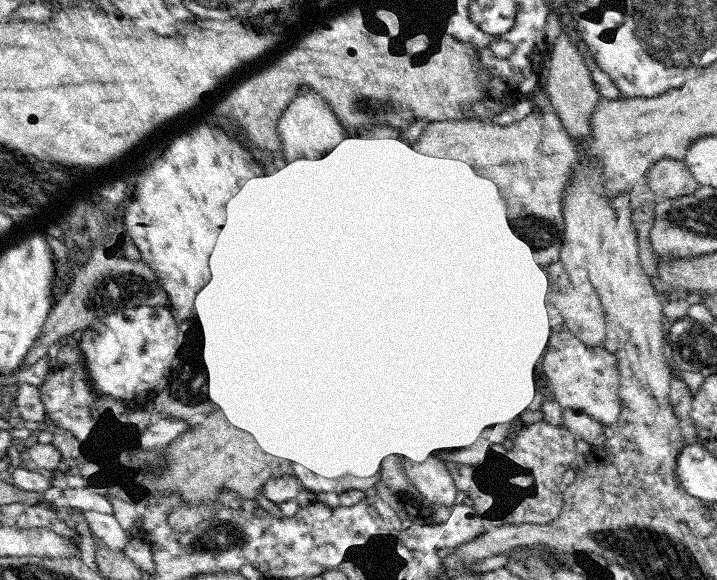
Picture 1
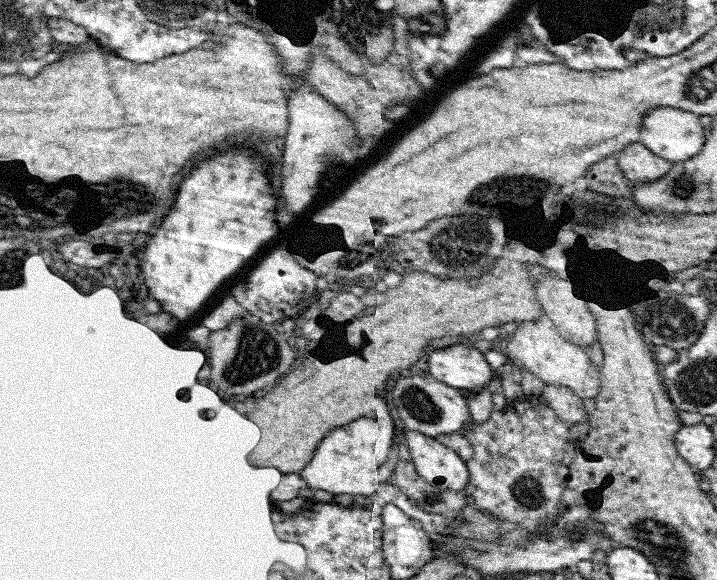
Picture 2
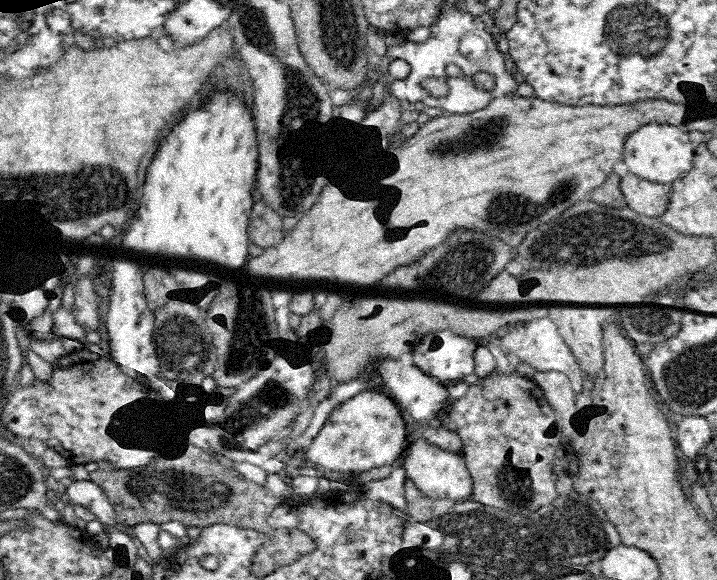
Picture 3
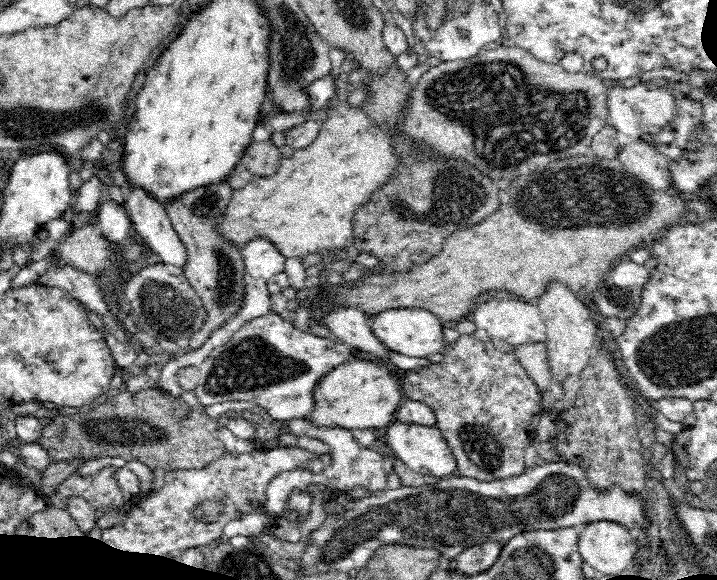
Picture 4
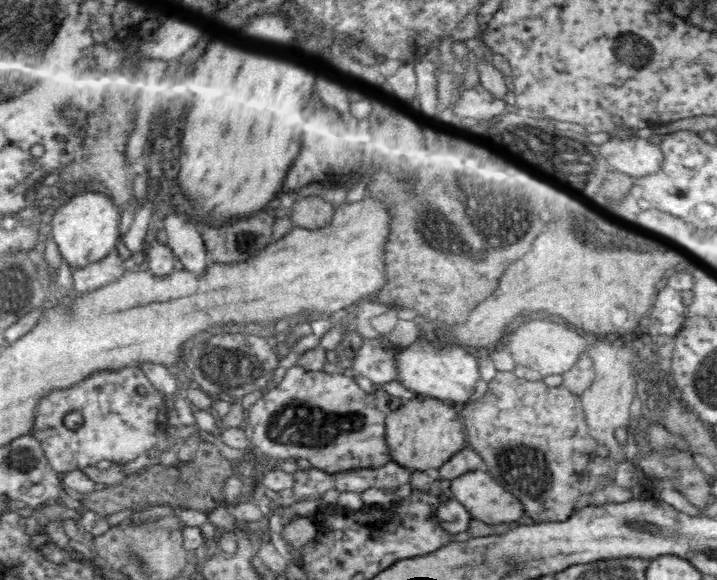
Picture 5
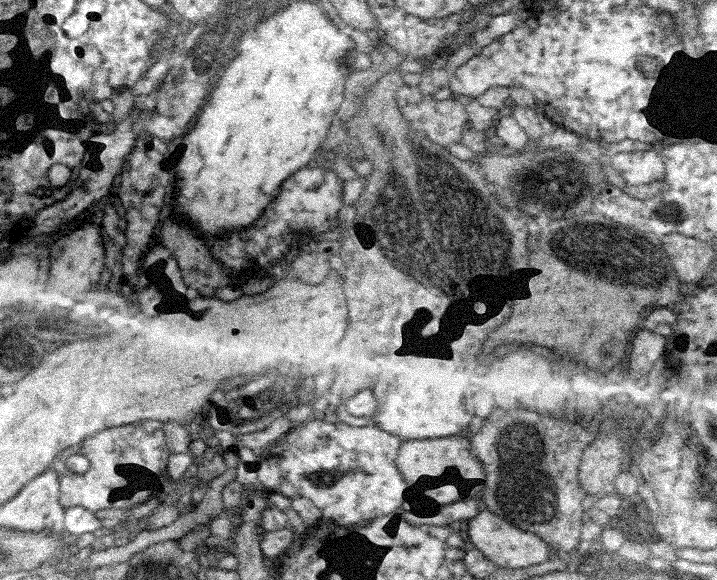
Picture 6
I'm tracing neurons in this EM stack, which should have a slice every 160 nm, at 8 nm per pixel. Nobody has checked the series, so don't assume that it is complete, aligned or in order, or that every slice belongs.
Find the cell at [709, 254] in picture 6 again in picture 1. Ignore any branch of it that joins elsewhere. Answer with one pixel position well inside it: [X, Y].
[670, 179]

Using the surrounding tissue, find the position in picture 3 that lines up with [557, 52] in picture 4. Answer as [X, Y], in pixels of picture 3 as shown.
[562, 98]

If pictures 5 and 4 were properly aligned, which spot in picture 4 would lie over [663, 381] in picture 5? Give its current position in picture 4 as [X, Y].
[612, 355]

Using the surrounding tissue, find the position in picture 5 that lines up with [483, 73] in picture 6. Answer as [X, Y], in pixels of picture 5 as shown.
[468, 55]

